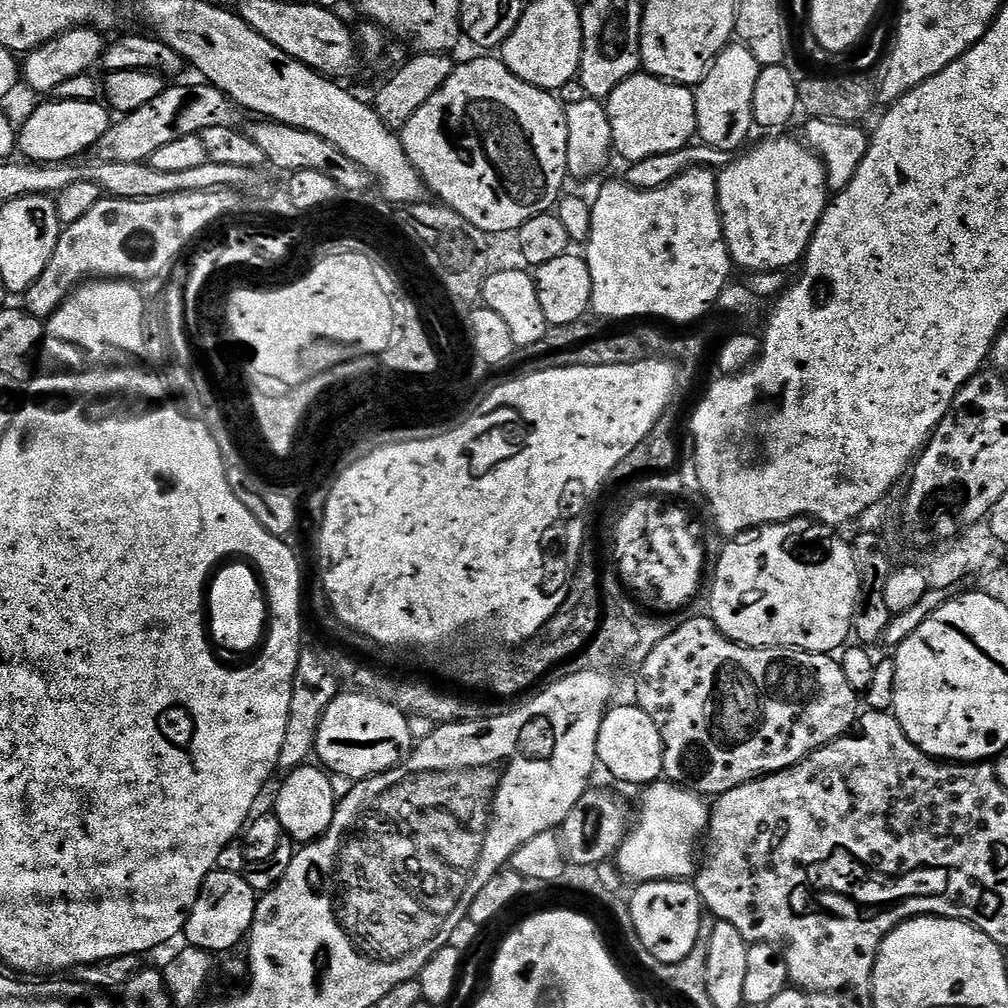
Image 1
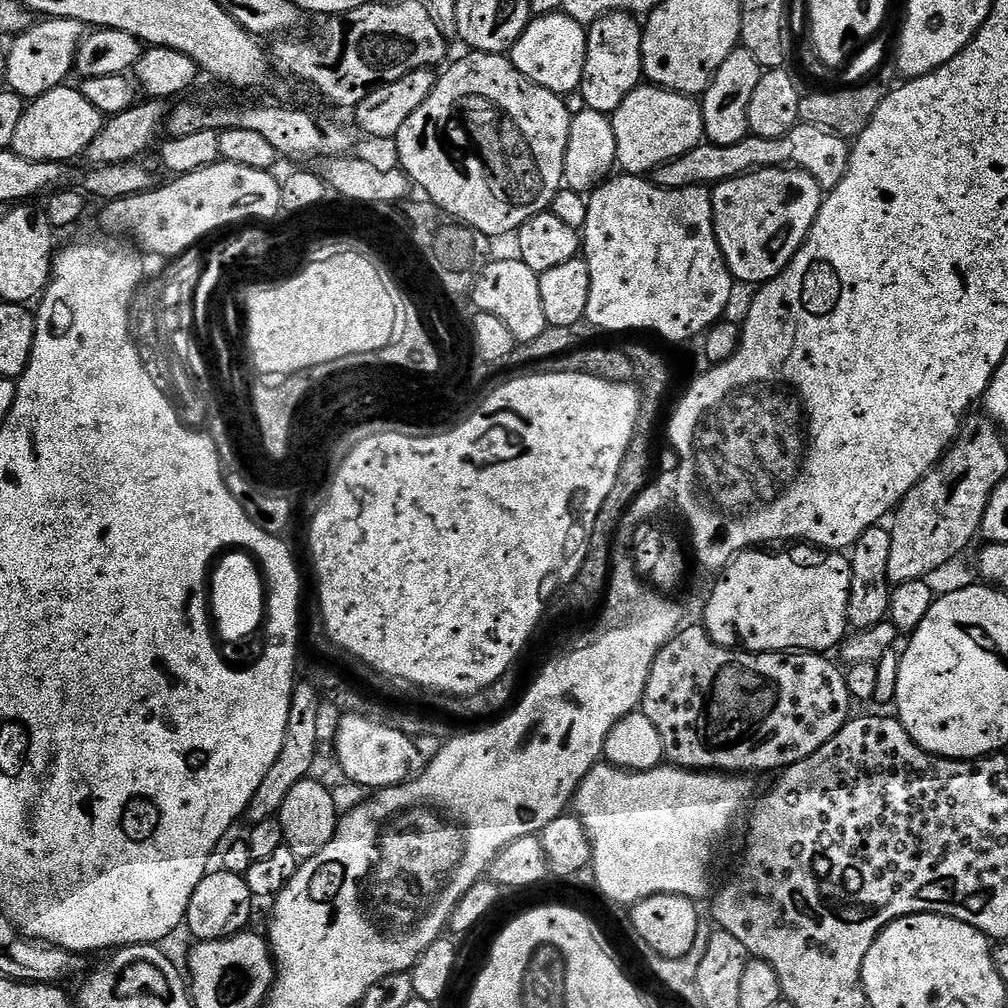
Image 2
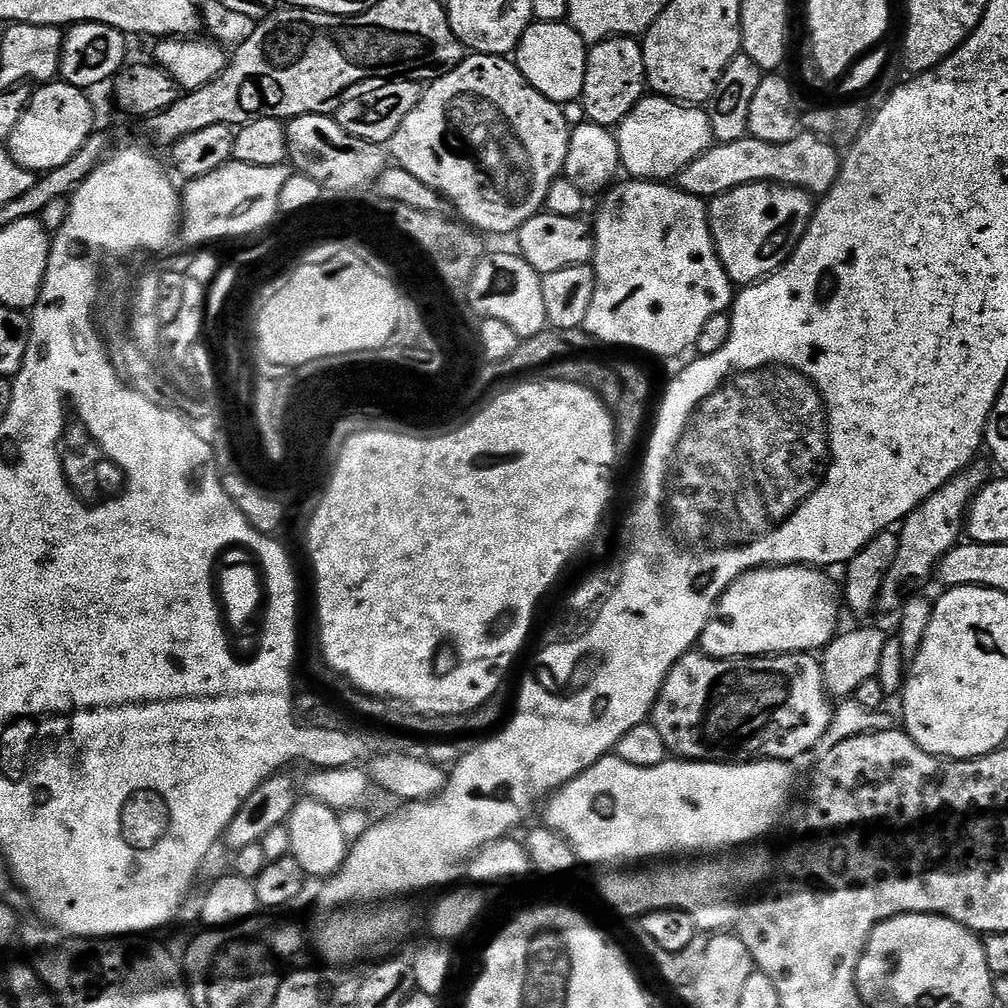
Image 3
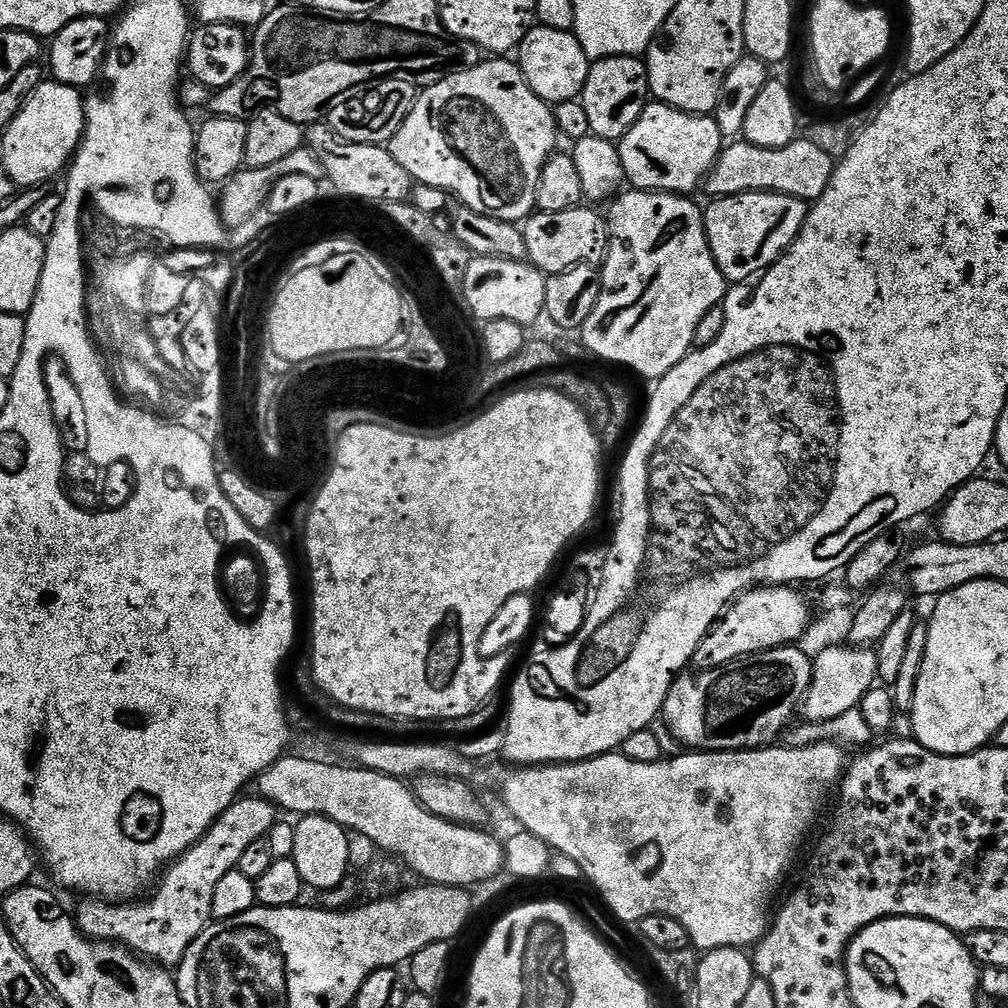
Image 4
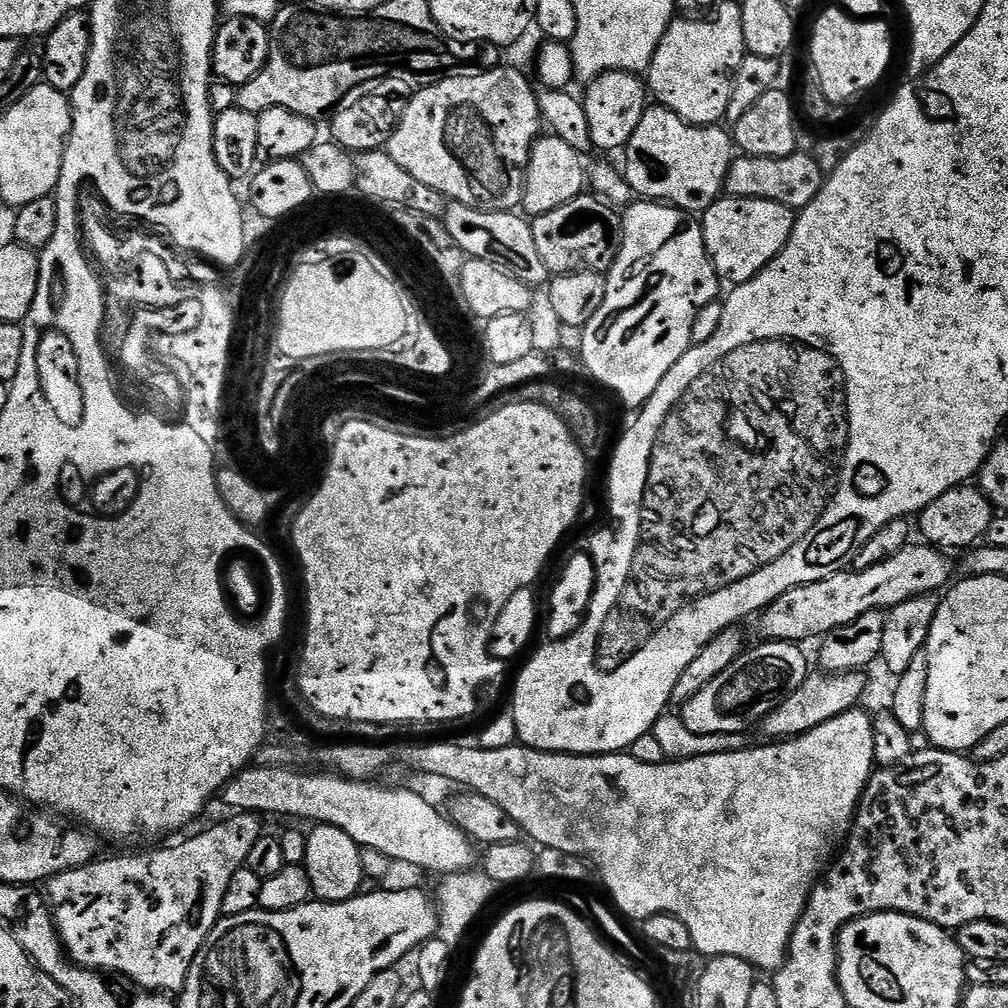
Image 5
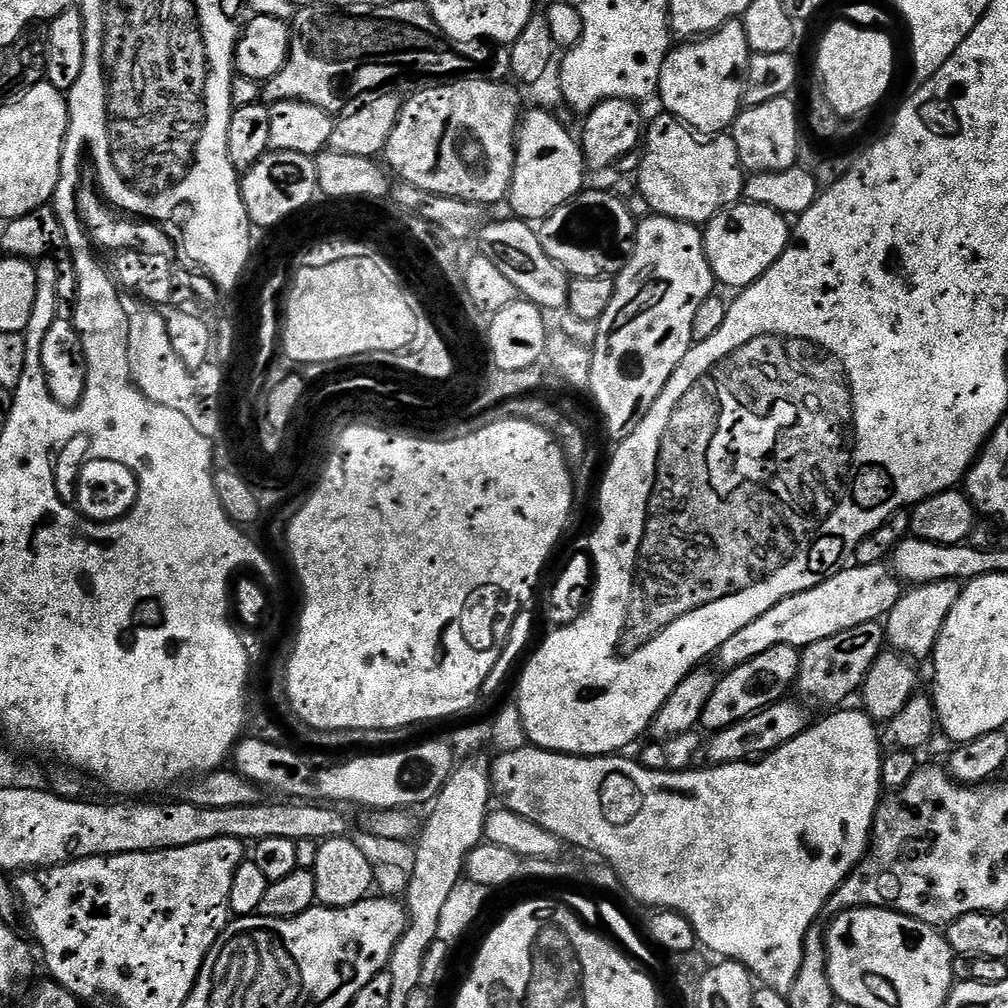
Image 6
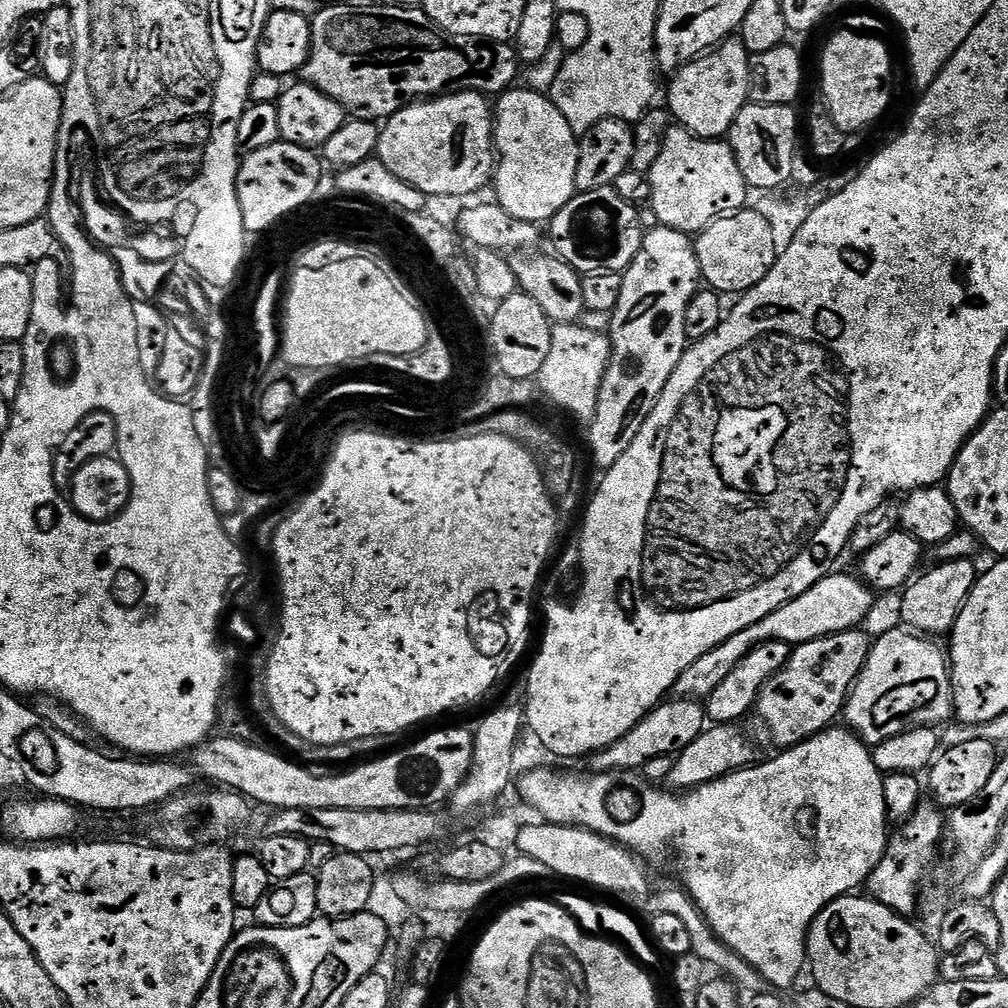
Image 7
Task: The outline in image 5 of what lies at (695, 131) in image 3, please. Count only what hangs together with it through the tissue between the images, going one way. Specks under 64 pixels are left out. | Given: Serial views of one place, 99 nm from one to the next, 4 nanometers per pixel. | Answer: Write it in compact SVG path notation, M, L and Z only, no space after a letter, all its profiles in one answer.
M649 106L642 114L642 122L638 122L638 130L634 130L630 142L626 145L622 175L637 197L670 204L689 214L702 214L715 200L721 199L734 159L733 133L723 132L722 129L720 126L688 124L669 108Z

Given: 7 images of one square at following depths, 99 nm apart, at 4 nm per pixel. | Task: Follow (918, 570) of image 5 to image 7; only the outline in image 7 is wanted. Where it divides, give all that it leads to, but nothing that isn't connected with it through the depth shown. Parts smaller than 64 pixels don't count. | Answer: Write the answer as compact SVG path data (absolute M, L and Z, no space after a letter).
M859 575L823 576L818 583L810 586L810 590L806 590L806 594L798 594L798 598L778 606L778 610L754 622L754 626L746 626L746 630L738 630L738 634L726 638L726 642L702 654L702 658L698 658L698 662L694 662L694 666L690 666L684 671L682 678L678 678L674 689L675 695L686 700L703 701L710 694L714 694L714 690L718 690L718 685L726 679L726 674L730 674L730 670L734 670L734 666L738 666L738 662L742 662L746 654L750 654L767 640L777 640L795 646L835 632L860 628L863 620L872 612L872 596L874 597L873 589L869 588Z

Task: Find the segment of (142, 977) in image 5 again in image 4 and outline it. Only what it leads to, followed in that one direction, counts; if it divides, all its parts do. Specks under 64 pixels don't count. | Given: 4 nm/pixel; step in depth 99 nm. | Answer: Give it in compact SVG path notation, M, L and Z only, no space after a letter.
M259 794L251 795L230 805L212 823L210 831L163 873L158 887L143 902L110 906L107 900L85 899L85 904L74 912L80 931L91 939L119 944L153 964L179 966L194 938L198 938L212 920L218 882L222 882L226 874L237 871L242 853L254 842L265 839L278 822L276 805Z

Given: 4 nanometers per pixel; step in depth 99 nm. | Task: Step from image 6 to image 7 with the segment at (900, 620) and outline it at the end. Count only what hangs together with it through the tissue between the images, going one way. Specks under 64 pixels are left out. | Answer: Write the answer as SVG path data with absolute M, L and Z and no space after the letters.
M971 559L946 560L937 563L935 565L937 568L932 568L929 572L921 571L903 589L900 616L905 621L901 621L917 634L923 634L929 638L947 637L951 633L954 622L958 622L958 614L962 614L962 606L970 590L976 585L978 569L974 564Z

